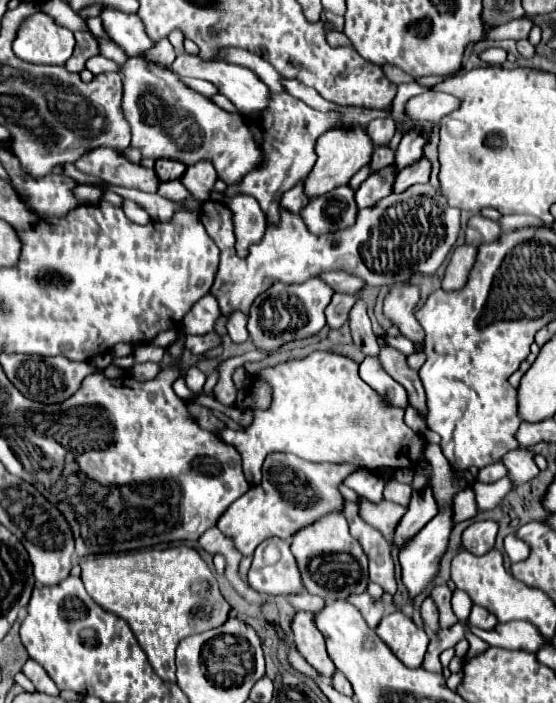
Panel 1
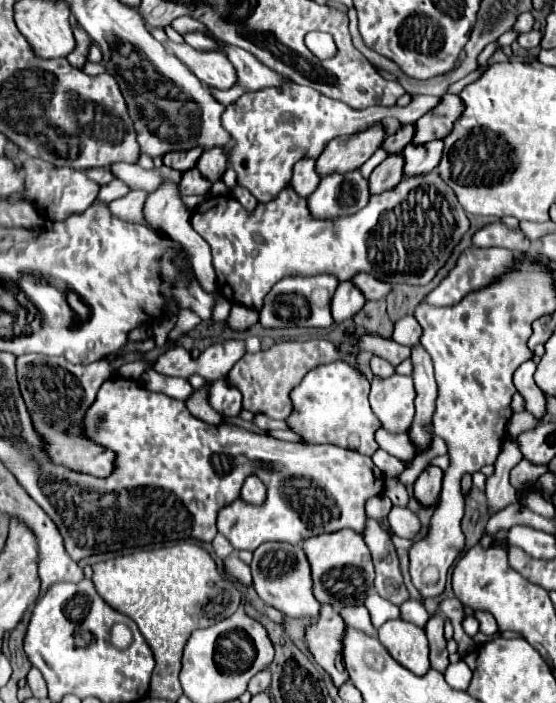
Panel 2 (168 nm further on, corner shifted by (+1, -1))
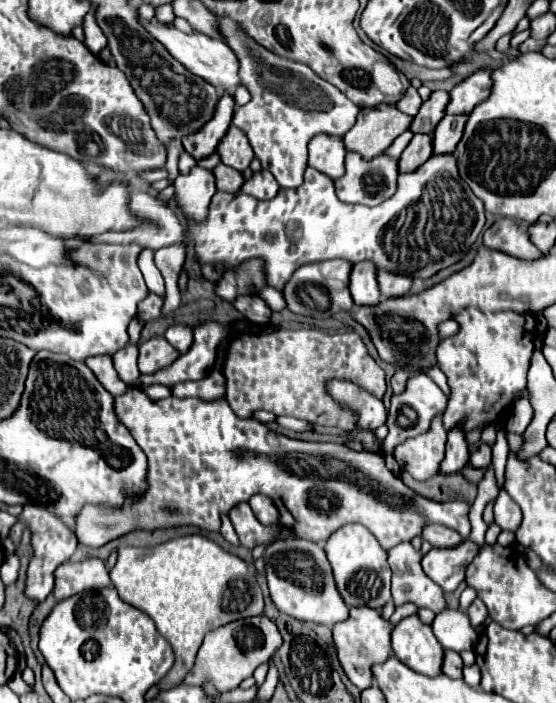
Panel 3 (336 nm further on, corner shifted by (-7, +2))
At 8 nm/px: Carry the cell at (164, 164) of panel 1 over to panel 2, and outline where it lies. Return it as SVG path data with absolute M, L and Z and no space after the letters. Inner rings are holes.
M190 149L190 151L174 151L174 153L166 153L162 157L164 165L178 169L178 171L188 171L196 165L198 157L202 155L202 149Z

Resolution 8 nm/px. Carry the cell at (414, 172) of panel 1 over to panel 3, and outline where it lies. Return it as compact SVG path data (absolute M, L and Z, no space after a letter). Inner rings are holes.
M444 116L434 132L434 154L440 152L454 152L456 144L462 138L462 130L468 116Z

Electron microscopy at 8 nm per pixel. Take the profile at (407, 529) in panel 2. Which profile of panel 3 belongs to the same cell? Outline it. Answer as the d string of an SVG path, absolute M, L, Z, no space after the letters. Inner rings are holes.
M428 524L422 532L422 540L428 540L434 548L448 548L448 546L458 546L458 542L462 542L464 538L452 528L440 524Z

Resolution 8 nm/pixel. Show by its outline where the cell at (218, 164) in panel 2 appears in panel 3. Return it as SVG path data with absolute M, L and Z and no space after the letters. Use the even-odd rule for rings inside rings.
M230 126L226 136L220 140L218 154L222 156L222 162L226 166L232 166L240 172L246 170L250 166L250 162L254 160L254 150L252 150L246 134L242 134L242 130L238 130L236 126Z

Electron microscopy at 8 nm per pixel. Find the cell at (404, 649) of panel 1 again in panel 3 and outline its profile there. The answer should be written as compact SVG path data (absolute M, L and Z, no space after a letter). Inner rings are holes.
M418 616L404 618L392 630L394 656L426 676L438 676L442 672L444 648L436 640L432 626L420 622Z

